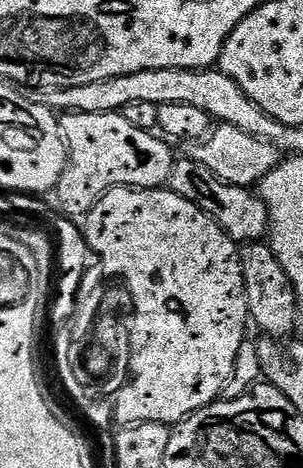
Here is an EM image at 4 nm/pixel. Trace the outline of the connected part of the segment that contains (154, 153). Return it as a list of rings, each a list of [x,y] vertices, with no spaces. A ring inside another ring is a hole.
[[[67,112],[59,118],[63,138],[71,141],[69,168],[61,176],[57,198],[67,216],[85,216],[95,203],[114,186],[133,186],[140,190],[166,187],[177,161],[168,143],[158,133],[133,128],[121,112],[114,114],[76,114]]]

